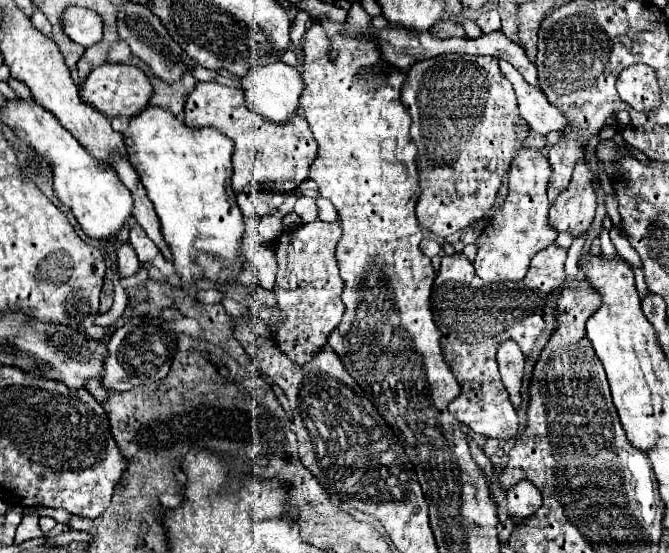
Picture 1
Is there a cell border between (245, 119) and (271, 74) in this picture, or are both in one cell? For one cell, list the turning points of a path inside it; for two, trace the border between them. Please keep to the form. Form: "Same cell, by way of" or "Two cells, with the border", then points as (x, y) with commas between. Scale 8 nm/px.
Two cells, with the border (242, 88), (246, 105), (252, 111), (258, 112), (263, 118), (271, 122), (283, 123), (289, 120), (290, 115), (296, 114), (299, 110)

